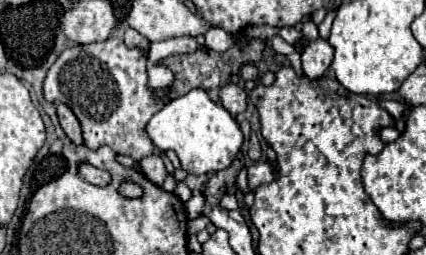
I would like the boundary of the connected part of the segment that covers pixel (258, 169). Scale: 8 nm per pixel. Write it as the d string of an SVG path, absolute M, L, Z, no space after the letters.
M261 159L249 167L249 187L257 189L263 183L271 183L277 175L277 161Z

